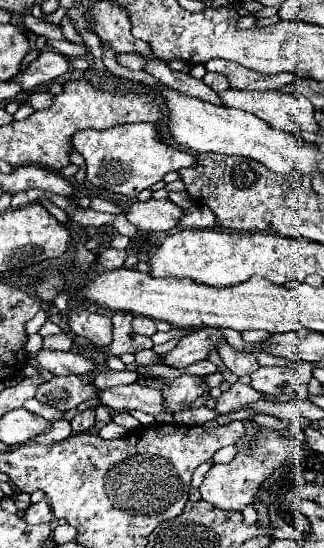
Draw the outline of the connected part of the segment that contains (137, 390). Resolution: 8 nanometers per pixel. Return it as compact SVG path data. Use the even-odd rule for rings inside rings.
M129 384L129 386L115 386L99 392L101 404L113 408L113 410L143 410L151 416L157 416L161 412L167 412L163 406L163 394L159 390L141 386L141 384Z

